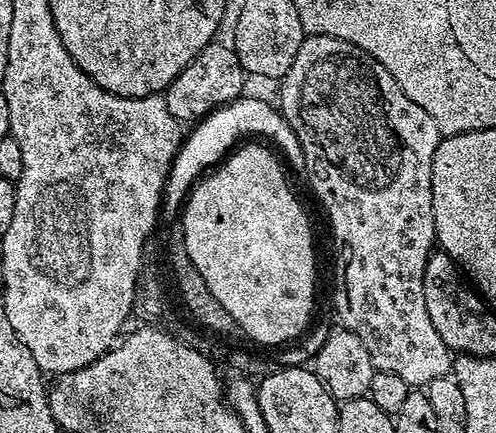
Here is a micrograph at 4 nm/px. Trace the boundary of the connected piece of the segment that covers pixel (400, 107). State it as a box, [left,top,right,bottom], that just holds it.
[280,36,451,387]

